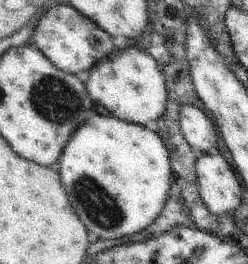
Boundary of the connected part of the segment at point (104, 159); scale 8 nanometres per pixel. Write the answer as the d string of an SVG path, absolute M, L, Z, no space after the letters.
M92 112L71 134L59 156L59 176L73 210L89 232L98 238L113 240L133 236L157 220L167 202L173 184L169 151L161 137L145 125L119 120Z

